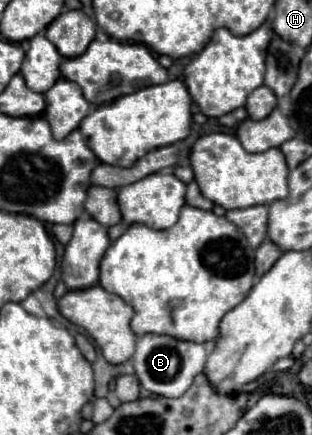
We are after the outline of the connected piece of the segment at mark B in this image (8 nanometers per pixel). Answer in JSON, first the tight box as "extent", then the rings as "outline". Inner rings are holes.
{"extent":[133,335,207,397],"outline":[[[143,335],[137,339],[137,349],[133,355],[135,375],[147,391],[161,397],[181,397],[193,383],[193,379],[203,373],[207,363],[205,347],[191,341],[179,341],[167,335]]]}

